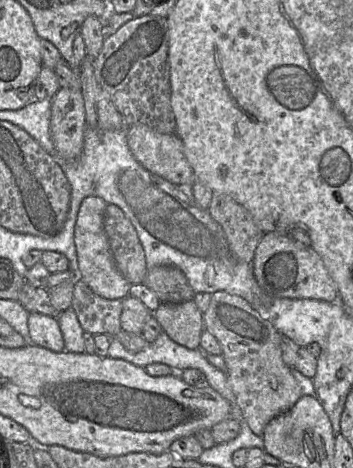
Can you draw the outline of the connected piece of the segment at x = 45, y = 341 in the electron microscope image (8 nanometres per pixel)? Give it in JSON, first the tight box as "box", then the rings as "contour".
{"box":[28,313,65,353],"contour":[[[30,313],[28,329],[31,344],[49,349],[56,353],[61,353],[65,350],[58,318],[39,313]]]}

